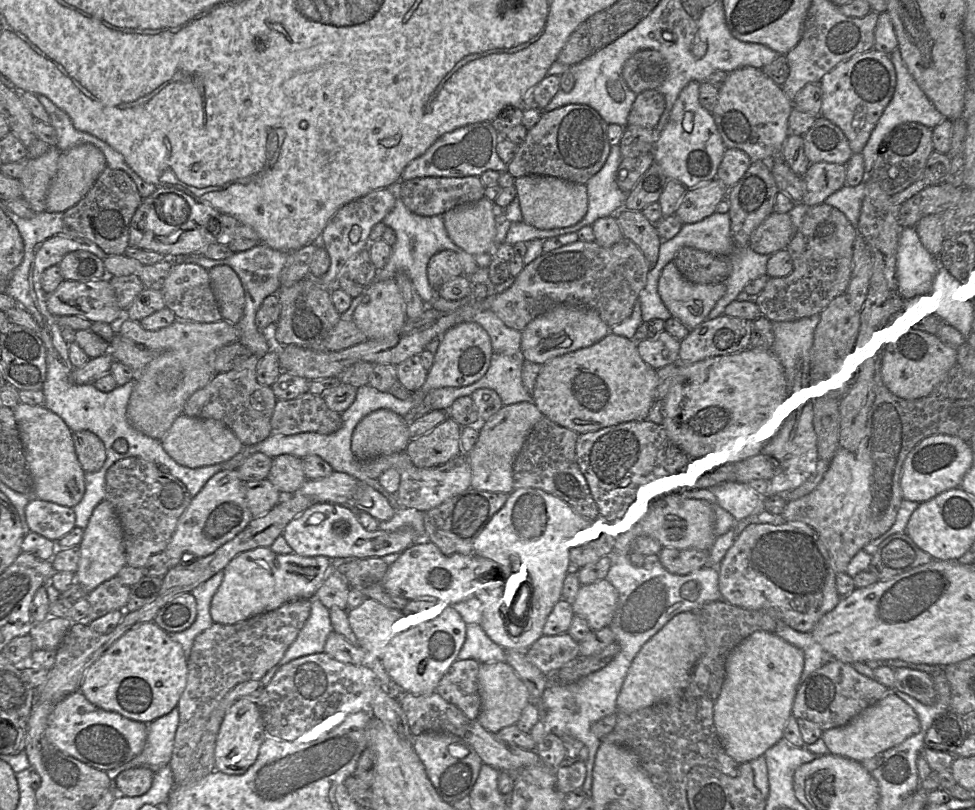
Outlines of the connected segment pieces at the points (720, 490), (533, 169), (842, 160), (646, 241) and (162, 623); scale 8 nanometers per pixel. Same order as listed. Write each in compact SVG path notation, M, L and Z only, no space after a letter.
M726 481L719 484L704 485L717 499L717 504L728 511L736 521L752 515L761 502L759 495L748 483Z
M567 104L542 113L537 124L527 130L524 142L508 164L508 173L515 178L546 175L586 184L603 167L610 149L608 123L600 114L586 104Z
M822 116L816 118L802 138L810 164L828 162L846 165L853 155L843 131Z
M623 208L617 213L617 221L623 237L634 242L642 251L650 269L655 266L661 239L656 224L651 223L641 211Z
M184 593L165 604L153 622L167 633L178 633L189 629L196 617L196 599L192 593Z

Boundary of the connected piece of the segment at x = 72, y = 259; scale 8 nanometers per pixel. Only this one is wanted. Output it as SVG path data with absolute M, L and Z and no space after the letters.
M88 251L69 252L57 266L64 280L90 281L106 278L104 261Z

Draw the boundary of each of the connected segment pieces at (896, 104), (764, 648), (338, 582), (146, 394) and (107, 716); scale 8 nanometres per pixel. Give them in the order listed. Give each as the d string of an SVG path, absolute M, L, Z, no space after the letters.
M898 48L893 51L890 58L896 71L896 87L891 101L884 109L862 150L864 169L867 177L876 161L882 141L896 126L903 123L919 123L930 129L934 129L946 120L946 117L935 108L925 93L921 90L914 77L910 74Z
M755 631L729 654L713 719L725 752L736 762L751 762L784 738L803 667L803 651L773 632Z
M331 569L323 584L317 590L317 598L329 611L348 611L348 597L351 588L338 569Z
M123 318L115 327L115 332L125 339L159 353L133 378L136 379L136 384L126 411L129 423L136 430L159 441L183 413L190 396L204 388L218 374L209 363L210 353L225 345L239 342L238 328L225 319L213 323L177 319L170 326L148 331L140 322Z
M76 691L56 703L48 719L46 736L65 754L90 767L109 771L121 767L141 753L146 743L147 725L117 712L102 710Z

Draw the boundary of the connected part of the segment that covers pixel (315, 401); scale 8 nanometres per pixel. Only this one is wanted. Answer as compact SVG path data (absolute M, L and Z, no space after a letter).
M310 392L295 399L278 400L271 420L271 433L332 434L342 426L341 414L332 411L323 397Z

